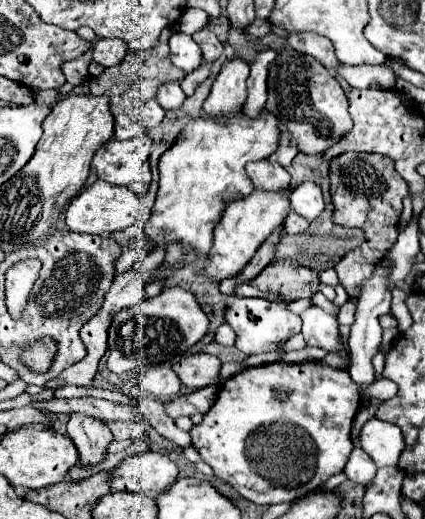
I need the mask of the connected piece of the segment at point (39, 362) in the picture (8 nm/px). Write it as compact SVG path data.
M43 338L41 344L27 348L21 354L21 360L35 372L45 372L45 366L51 366L51 360L57 352L57 344L49 338Z

